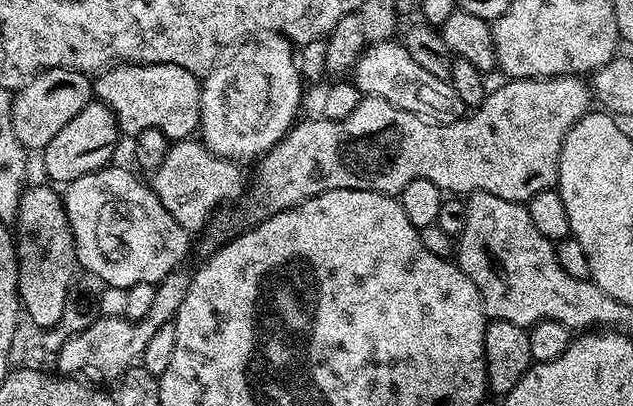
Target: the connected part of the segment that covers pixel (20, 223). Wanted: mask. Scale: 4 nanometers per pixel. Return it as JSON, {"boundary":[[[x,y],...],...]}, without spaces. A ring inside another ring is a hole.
{"boundary":[[[27,186],[23,190],[16,220],[18,298],[25,318],[27,315],[38,329],[54,327],[60,321],[66,301],[72,295],[70,282],[76,272],[74,238],[63,196],[59,192],[57,195],[53,186],[45,186]]]}

